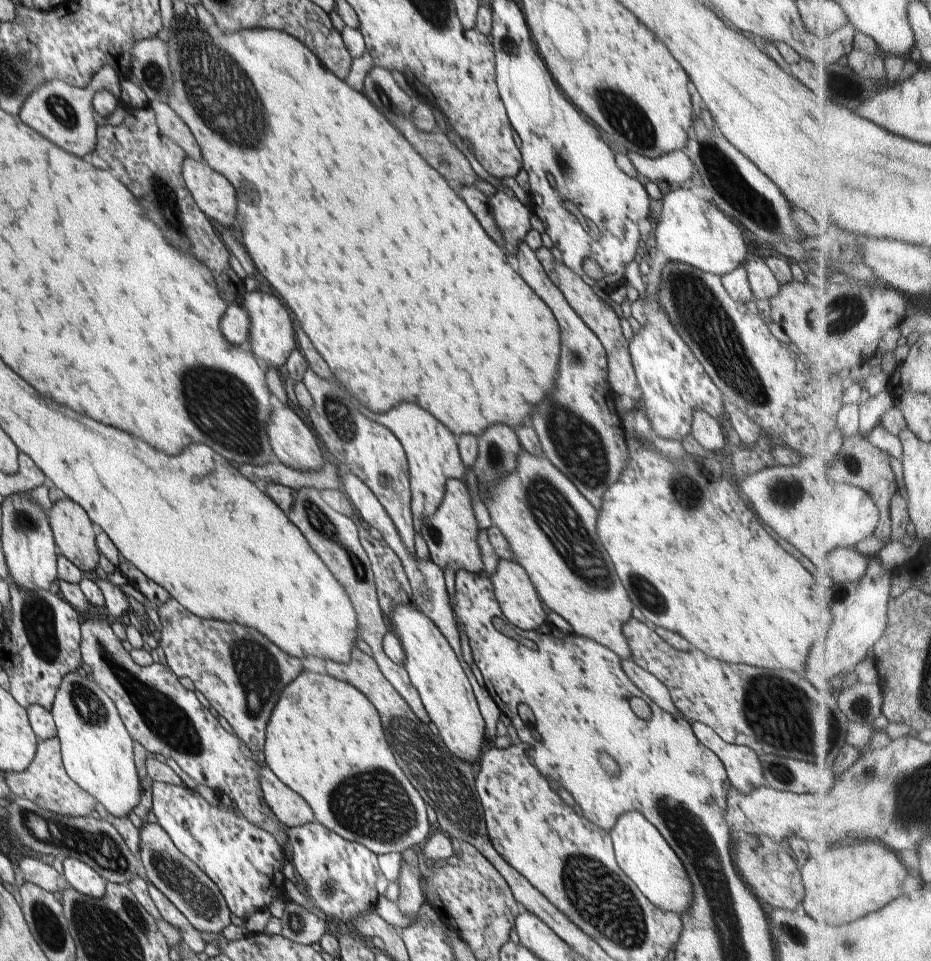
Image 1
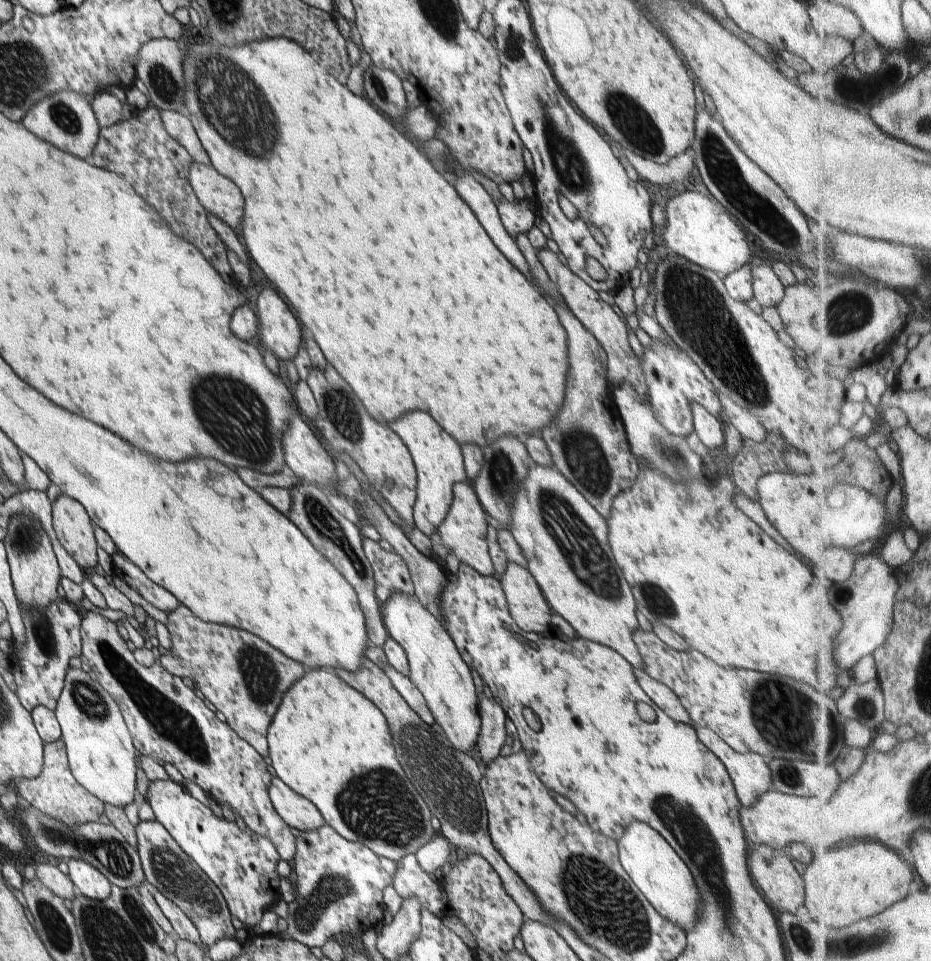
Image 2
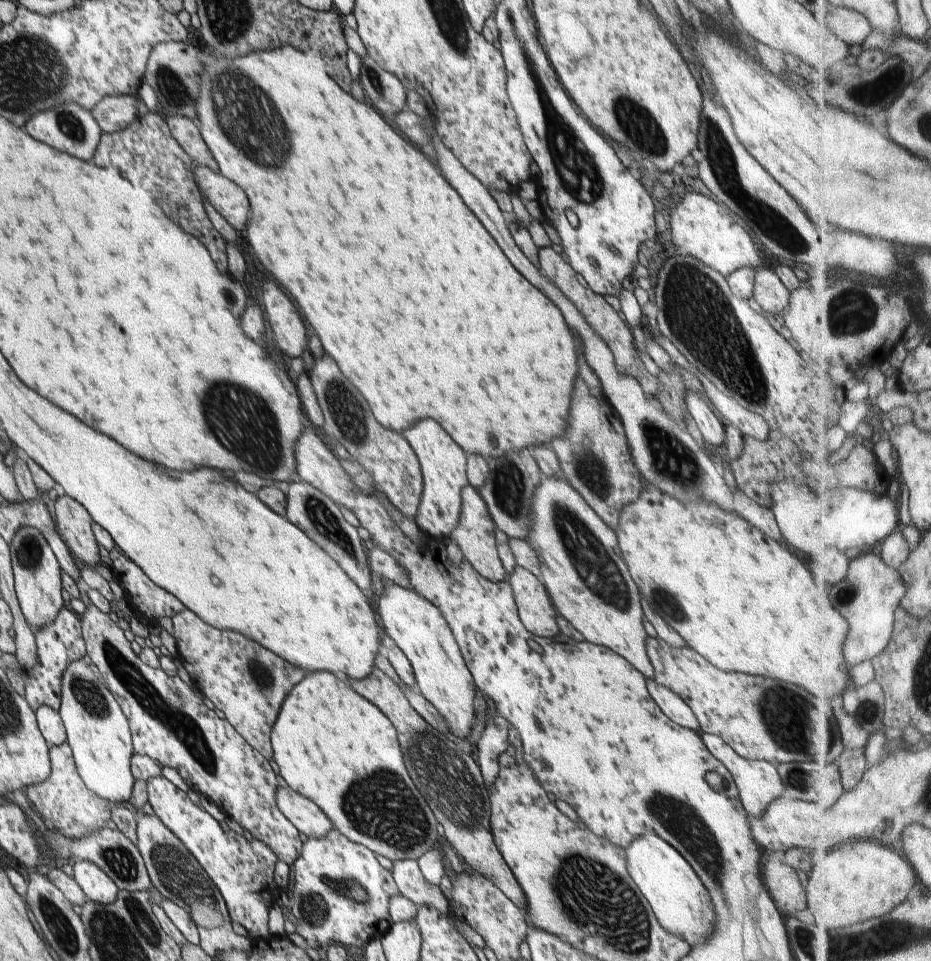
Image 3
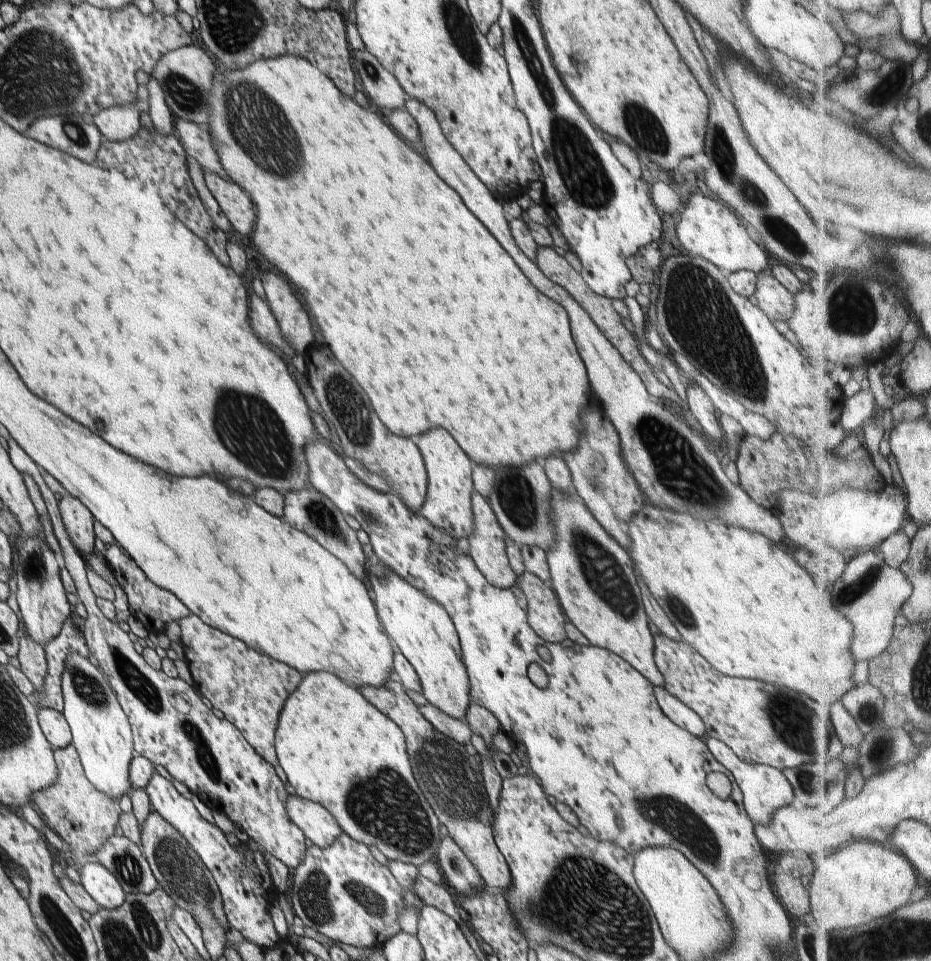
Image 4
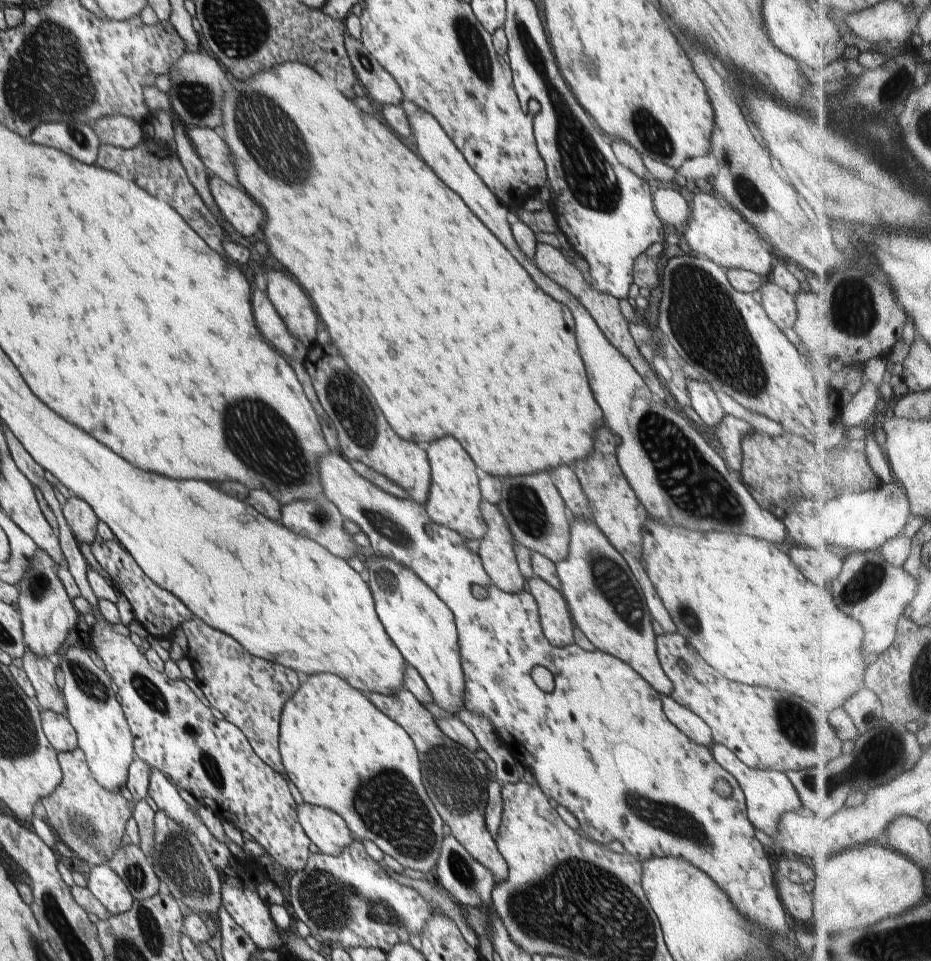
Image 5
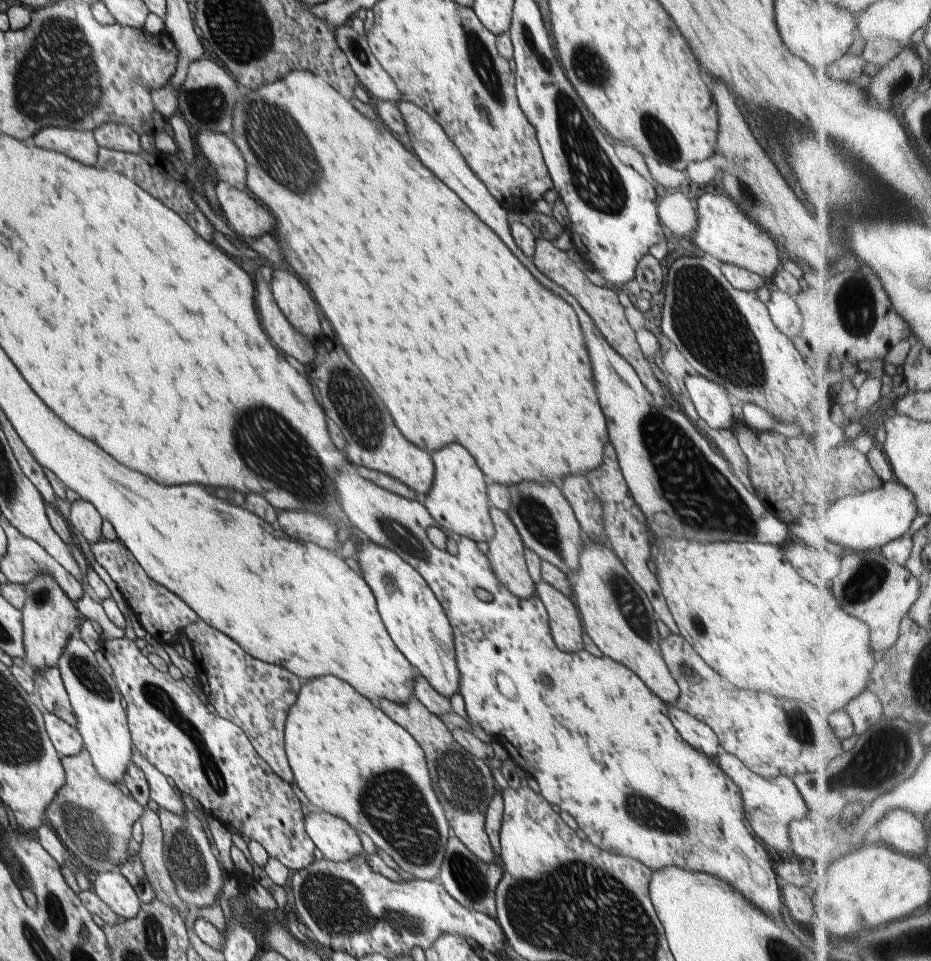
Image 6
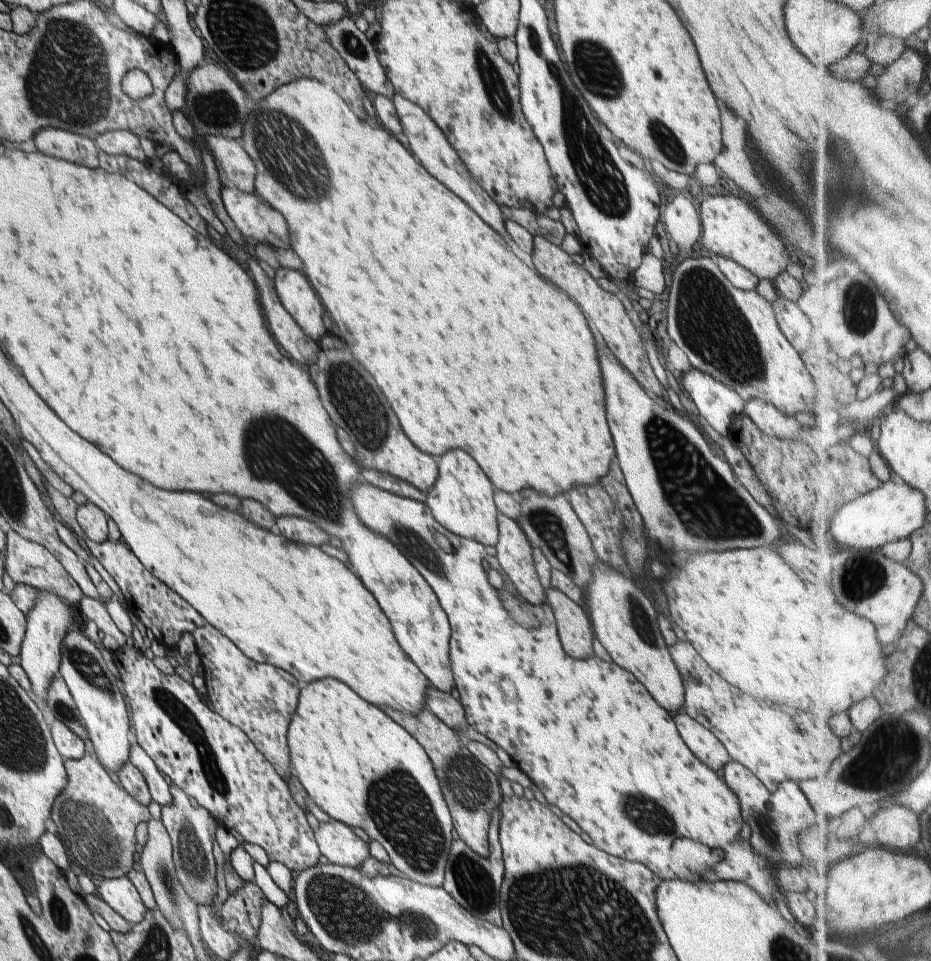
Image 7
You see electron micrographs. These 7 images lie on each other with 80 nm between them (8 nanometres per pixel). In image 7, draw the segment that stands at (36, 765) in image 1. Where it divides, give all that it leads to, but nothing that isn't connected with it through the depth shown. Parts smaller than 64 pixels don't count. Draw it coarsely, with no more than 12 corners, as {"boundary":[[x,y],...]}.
{"boundary":[[90,741],[65,759],[51,818],[91,878],[137,865],[148,807],[116,785]]}

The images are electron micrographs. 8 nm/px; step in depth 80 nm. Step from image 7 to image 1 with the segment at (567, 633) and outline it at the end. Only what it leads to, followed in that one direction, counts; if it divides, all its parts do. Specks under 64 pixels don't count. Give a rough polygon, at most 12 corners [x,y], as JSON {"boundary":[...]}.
{"boundary":[[520,564],[489,577],[513,628],[536,631],[548,610]]}

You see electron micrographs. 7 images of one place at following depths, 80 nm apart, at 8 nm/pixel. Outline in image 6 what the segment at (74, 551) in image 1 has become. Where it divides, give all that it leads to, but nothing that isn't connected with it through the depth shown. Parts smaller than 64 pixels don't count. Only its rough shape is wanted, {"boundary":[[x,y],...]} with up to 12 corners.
{"boundary":[[74,501],[67,522],[90,544],[100,540],[104,519],[90,501]]}

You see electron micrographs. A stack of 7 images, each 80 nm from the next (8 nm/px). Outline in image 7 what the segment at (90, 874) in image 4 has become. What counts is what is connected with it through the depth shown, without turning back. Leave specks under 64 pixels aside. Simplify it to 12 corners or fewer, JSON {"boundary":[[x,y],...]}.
{"boundary":[[128,877],[104,879],[96,893],[132,925],[146,905]]}

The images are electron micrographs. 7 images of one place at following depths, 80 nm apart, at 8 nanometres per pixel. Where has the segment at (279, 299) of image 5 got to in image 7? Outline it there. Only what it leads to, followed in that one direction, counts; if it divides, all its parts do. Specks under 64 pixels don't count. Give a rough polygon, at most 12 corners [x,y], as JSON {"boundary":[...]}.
{"boundary":[[280,267],[284,308],[310,338],[328,334],[325,308],[306,276]]}

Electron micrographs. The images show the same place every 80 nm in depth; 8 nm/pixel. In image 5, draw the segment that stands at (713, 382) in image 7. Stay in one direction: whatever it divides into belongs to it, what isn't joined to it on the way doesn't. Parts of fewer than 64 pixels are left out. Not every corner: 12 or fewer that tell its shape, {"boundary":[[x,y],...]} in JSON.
{"boundary":[[688,378],[692,408],[715,427],[728,415],[708,381]]}

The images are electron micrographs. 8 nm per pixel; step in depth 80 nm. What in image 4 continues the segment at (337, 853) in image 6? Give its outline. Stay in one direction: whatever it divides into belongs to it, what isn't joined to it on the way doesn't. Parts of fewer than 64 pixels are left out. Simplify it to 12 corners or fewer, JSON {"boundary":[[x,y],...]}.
{"boundary":[[289,795],[288,816],[314,845],[344,834],[321,804]]}

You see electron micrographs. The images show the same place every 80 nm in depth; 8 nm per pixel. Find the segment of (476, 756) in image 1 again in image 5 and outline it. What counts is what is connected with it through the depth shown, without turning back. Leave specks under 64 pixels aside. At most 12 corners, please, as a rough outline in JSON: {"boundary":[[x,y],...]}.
{"boundary":[[365,552],[382,626],[434,704],[465,678],[452,611],[415,572]]}

